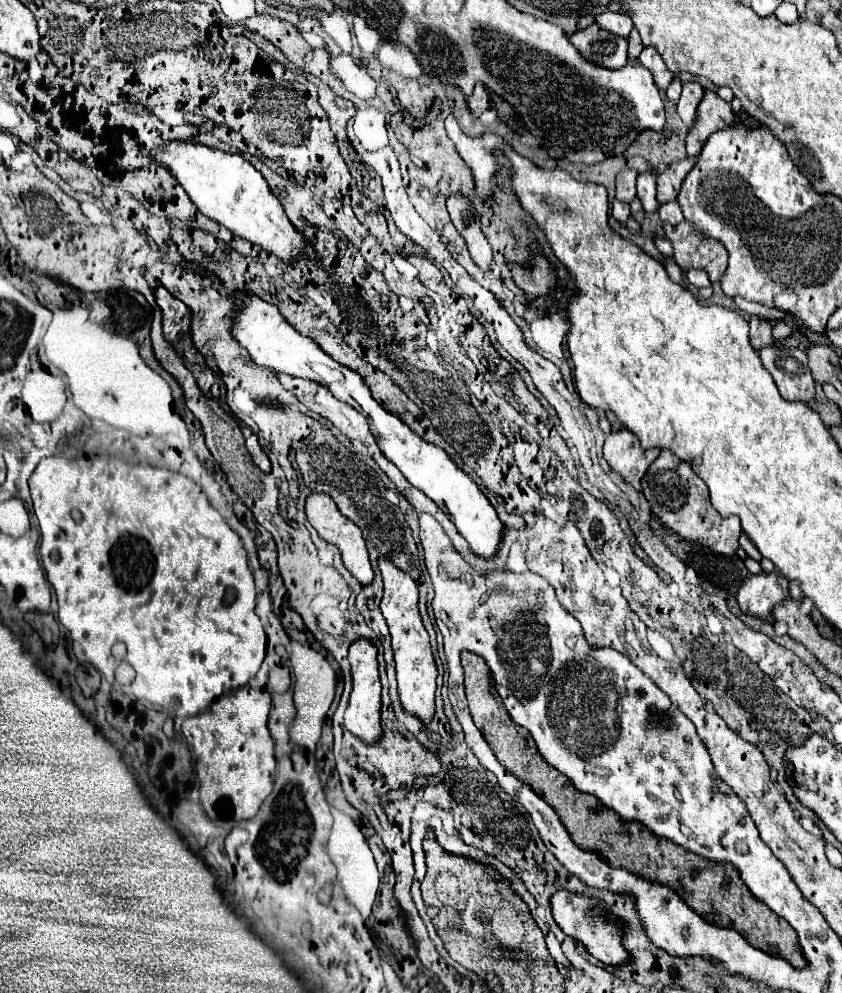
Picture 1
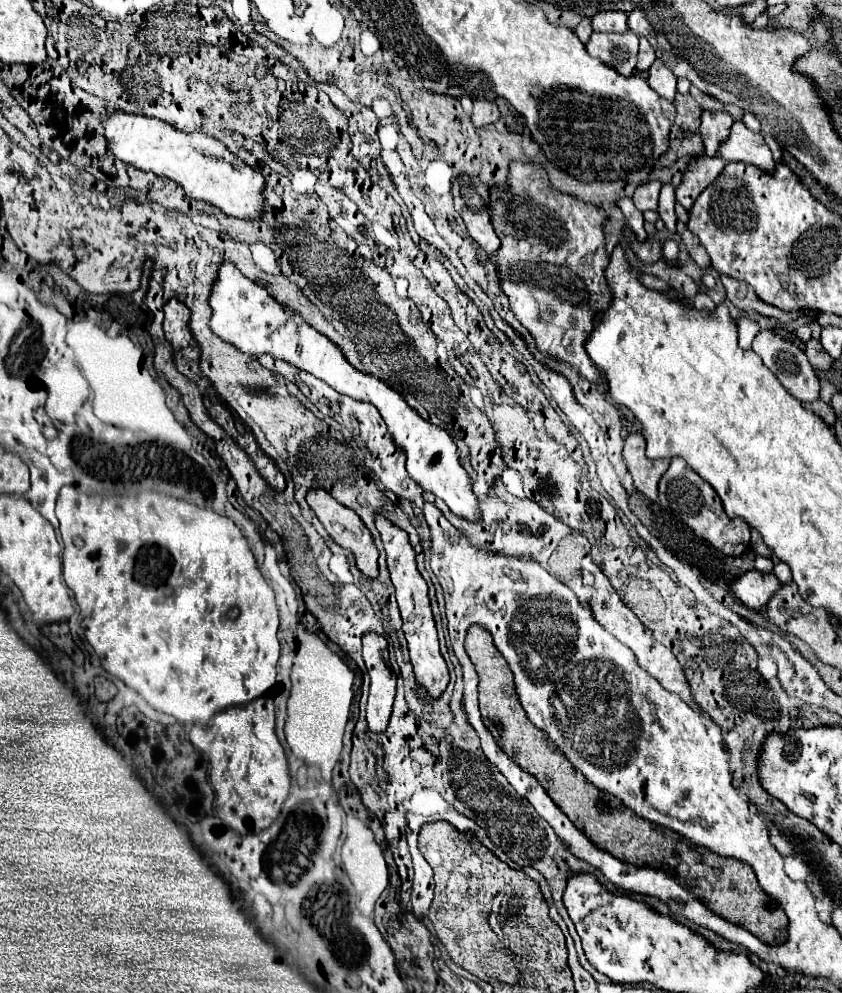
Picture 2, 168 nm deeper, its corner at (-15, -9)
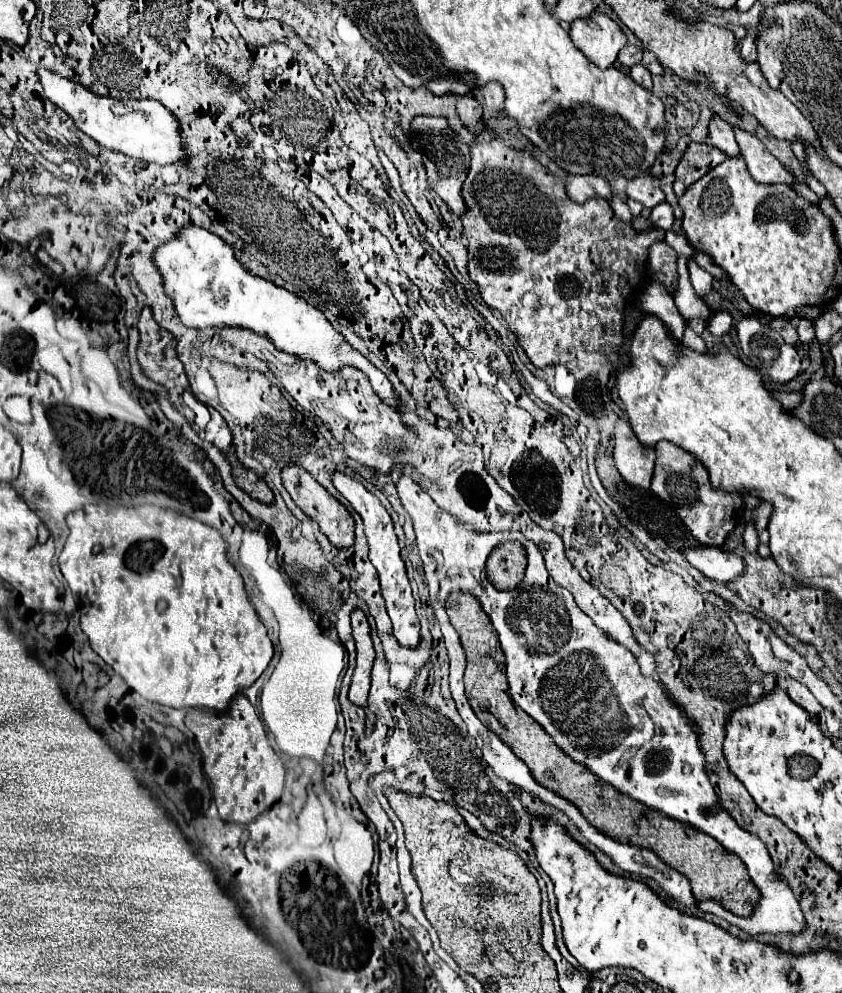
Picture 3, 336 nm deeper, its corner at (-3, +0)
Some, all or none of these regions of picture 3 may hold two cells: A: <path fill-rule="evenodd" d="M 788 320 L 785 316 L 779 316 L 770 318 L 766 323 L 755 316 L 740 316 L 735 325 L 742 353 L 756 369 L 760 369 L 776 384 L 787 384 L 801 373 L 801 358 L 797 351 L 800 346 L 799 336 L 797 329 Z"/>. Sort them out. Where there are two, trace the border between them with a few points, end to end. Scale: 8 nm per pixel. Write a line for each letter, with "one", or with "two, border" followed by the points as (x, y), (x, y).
A: two, border (767, 324), (788, 344), (797, 347)

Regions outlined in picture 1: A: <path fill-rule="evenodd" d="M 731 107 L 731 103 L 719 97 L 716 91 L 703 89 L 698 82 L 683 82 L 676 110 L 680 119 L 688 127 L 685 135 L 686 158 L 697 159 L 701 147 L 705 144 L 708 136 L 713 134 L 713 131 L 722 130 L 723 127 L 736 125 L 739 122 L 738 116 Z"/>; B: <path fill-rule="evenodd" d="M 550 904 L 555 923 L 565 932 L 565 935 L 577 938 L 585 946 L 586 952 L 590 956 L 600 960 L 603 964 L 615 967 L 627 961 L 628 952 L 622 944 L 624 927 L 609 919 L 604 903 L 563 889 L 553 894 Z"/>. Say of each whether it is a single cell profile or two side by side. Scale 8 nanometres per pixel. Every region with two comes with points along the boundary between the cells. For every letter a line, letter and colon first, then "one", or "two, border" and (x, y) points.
A: two, border (704, 89), (696, 106), (692, 124), (688, 127)
B: one

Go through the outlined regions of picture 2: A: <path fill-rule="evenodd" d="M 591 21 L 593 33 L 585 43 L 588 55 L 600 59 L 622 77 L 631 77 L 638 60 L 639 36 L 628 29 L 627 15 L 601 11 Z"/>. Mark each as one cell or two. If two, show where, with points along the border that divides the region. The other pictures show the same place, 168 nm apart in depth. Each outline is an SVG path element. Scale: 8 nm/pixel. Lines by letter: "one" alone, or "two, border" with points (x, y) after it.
A: two, border (629, 30), (611, 32), (593, 32)

